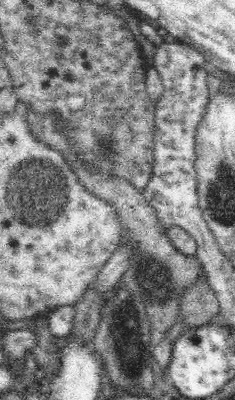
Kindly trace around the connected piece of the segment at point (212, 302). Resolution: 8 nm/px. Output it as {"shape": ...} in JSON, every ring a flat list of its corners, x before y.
{"shape":[[203,273,183,290,180,299,180,313,184,323,195,323,193,328,209,324,219,314,219,300,209,287,206,273]]}

